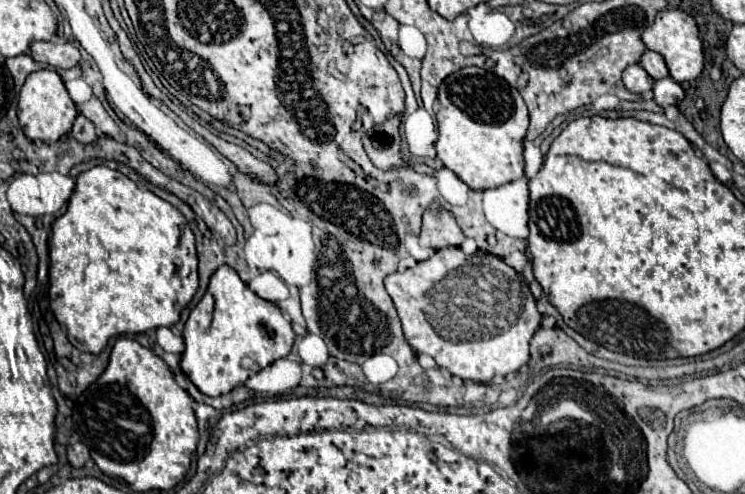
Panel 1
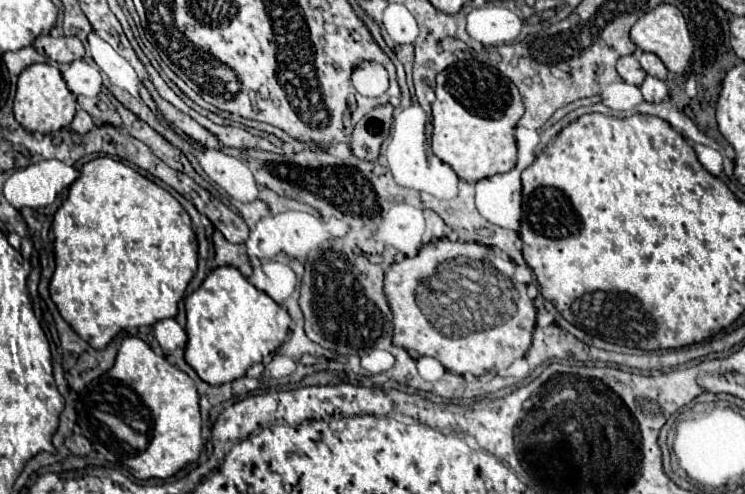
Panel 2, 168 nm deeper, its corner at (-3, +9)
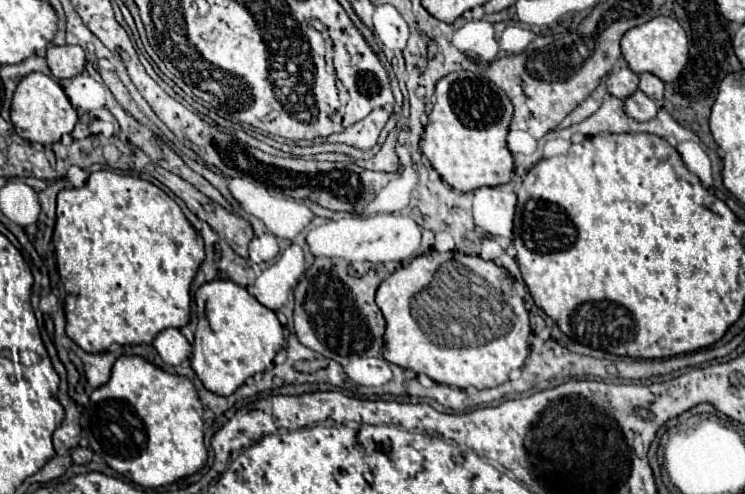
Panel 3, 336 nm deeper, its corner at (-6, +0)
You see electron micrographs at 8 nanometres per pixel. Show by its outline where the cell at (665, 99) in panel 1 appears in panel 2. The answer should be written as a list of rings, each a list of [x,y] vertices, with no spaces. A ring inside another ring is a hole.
[[[647,76],[643,80],[643,84],[639,86],[639,90],[643,94],[643,100],[651,102],[651,104],[663,102],[667,98],[667,84],[661,82],[661,80],[651,80],[651,76]]]

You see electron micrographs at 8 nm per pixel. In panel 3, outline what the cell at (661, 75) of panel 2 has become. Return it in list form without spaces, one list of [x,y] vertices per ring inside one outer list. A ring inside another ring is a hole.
[[[642,73],[640,75],[640,91],[644,91],[654,101],[662,103],[662,99],[664,99],[664,81],[660,81],[652,73]]]

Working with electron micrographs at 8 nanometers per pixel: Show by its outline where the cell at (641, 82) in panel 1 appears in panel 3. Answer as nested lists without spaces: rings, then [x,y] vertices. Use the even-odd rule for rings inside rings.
[[[622,67],[616,73],[608,75],[608,93],[618,97],[618,99],[626,99],[630,97],[630,93],[634,93],[638,89],[638,75],[630,69],[630,67]]]

